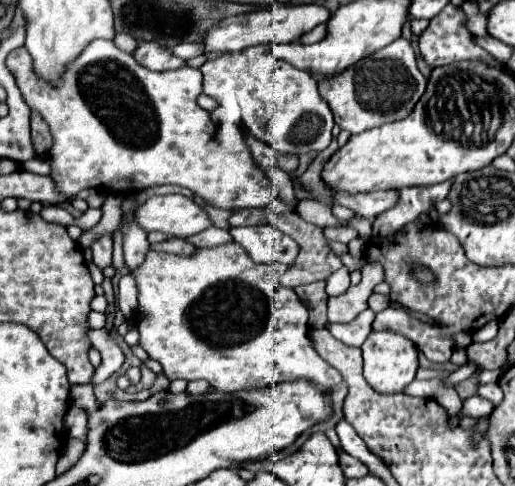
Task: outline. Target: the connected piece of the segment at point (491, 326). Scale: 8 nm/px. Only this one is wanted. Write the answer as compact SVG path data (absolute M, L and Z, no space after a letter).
M491 321L479 328L472 335L472 342L486 342L497 335L499 330L499 321Z

